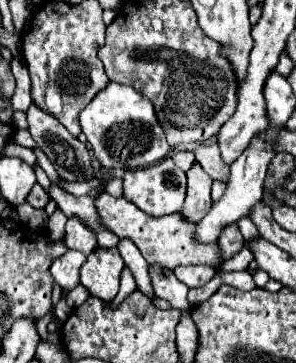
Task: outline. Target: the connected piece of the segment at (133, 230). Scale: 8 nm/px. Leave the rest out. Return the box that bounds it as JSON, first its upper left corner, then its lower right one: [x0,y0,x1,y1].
[96,192,222,270]

